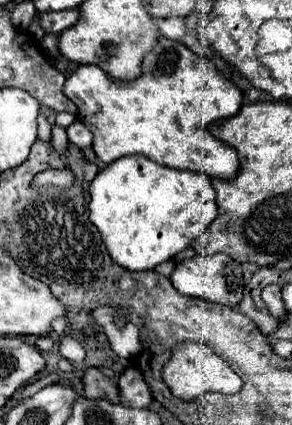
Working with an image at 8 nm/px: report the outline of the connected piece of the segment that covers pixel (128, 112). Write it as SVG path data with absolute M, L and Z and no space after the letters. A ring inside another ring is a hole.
M159 37L155 47L143 59L143 75L133 81L109 77L97 65L79 65L67 75L63 93L77 105L77 119L93 133L93 151L99 161L113 163L123 155L145 155L147 159L175 169L191 169L207 177L231 179L239 171L239 159L233 147L217 141L209 133L209 123L221 117L231 117L241 109L241 89L225 79L209 59L201 59L181 41Z

